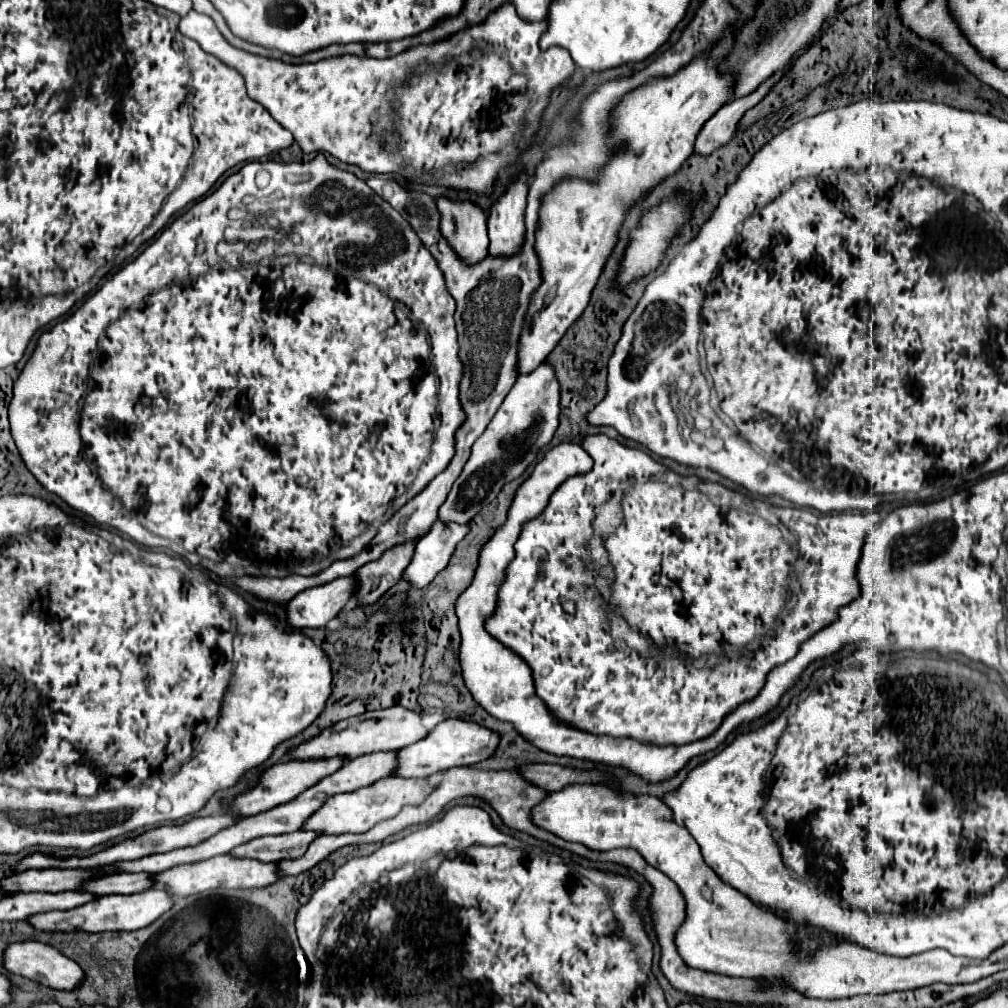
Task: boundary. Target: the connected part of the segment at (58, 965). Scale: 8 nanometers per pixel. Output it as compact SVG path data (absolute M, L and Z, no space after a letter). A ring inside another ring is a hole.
M20 941L4 949L4 967L52 989L74 989L84 979L80 967L58 953L54 947L38 941Z

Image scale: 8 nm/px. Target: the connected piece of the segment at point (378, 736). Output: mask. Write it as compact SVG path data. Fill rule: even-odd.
M390 707L380 711L368 711L364 715L344 719L342 723L334 723L332 727L326 727L320 735L300 743L298 747L292 747L286 753L286 757L292 761L292 759L332 759L336 755L344 755L344 761L352 761L358 755L370 755L372 751L398 751L402 747L408 747L410 743L420 741L426 735L428 731L422 727L418 713L408 711L404 707Z

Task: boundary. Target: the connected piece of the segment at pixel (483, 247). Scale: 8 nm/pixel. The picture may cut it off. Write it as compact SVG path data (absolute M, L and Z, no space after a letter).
M450 197L438 199L440 231L452 249L466 261L476 263L488 253L486 209L472 201L456 201Z

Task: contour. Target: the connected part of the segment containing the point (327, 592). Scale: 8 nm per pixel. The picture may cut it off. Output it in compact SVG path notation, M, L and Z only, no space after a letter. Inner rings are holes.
M340 577L316 589L302 591L286 605L286 623L290 629L318 629L338 615L352 597L356 581Z

